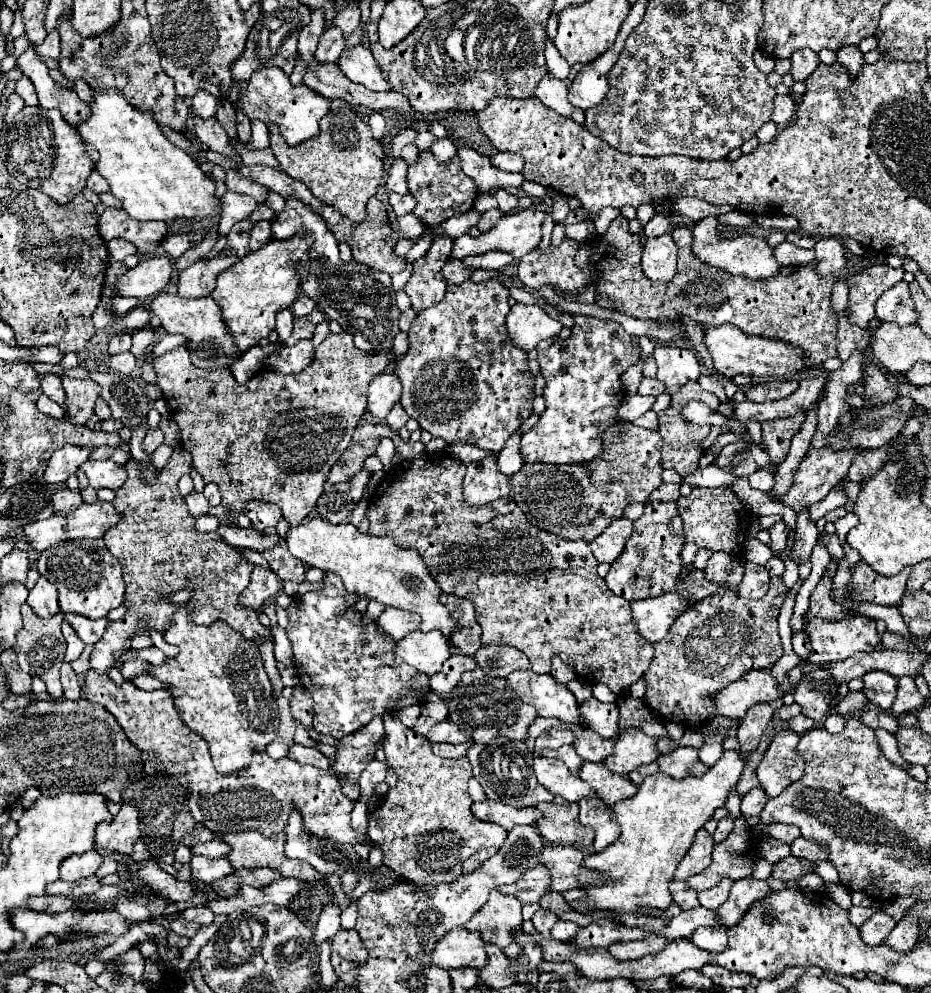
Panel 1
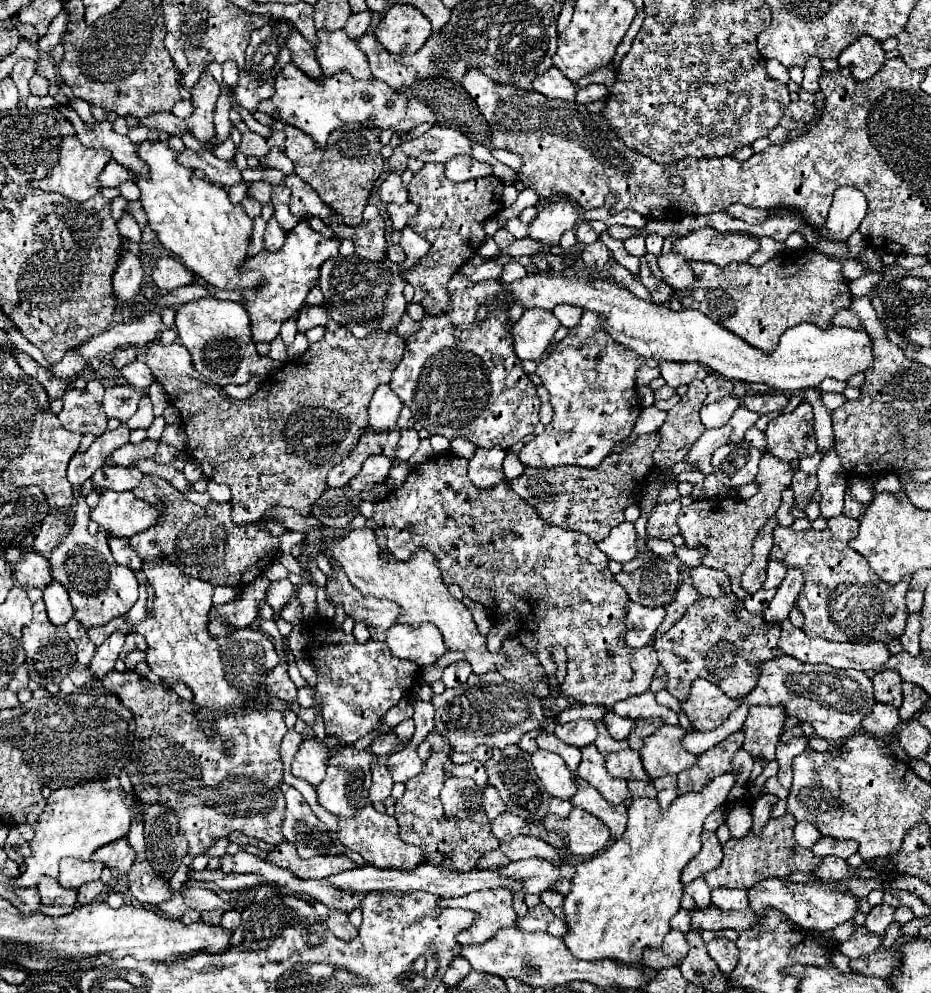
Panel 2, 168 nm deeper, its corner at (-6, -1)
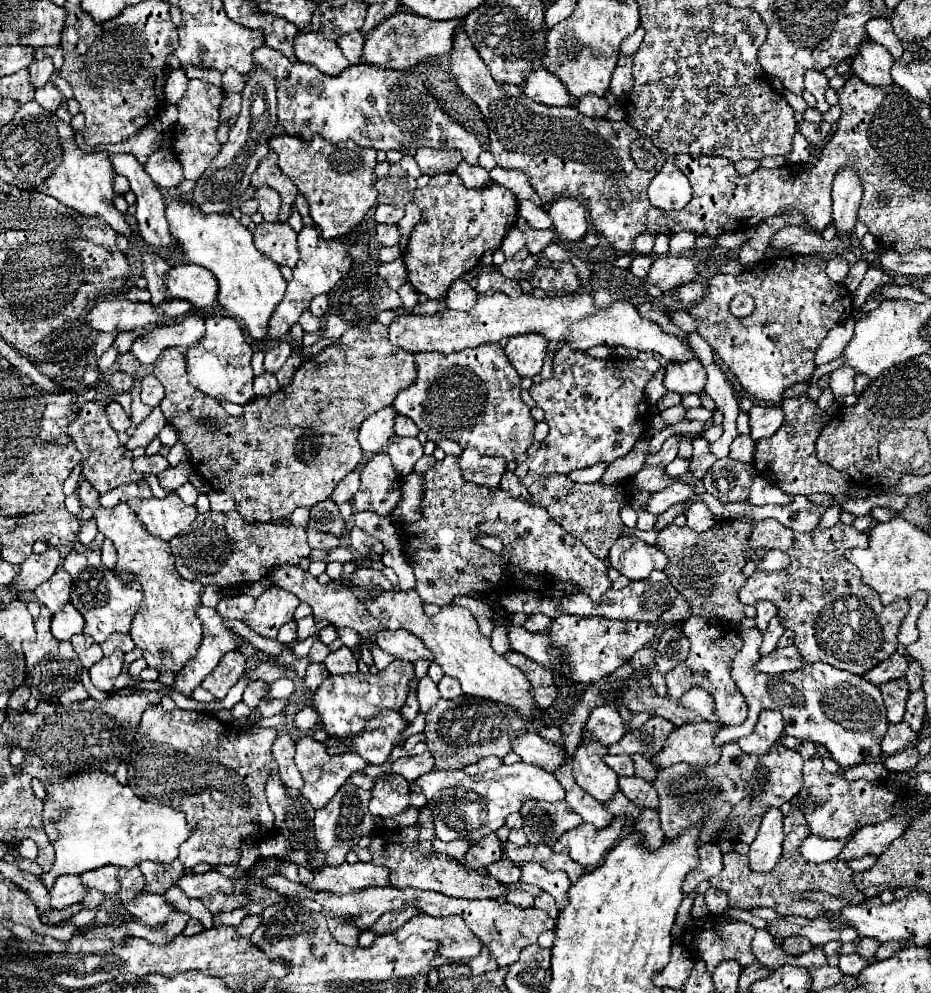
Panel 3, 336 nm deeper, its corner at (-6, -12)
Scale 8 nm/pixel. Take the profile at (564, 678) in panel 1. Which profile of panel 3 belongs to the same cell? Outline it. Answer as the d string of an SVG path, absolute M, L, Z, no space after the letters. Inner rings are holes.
M533 614L533 616L529 616L527 620L525 620L525 628L529 630L529 632L545 632L547 628L549 628L549 624L551 624L551 618L549 616L545 616L545 614Z

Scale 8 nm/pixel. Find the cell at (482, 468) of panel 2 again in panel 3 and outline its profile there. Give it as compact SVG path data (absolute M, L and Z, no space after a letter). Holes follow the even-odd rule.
M463 450L459 456L461 474L467 482L487 488L499 488L499 480L507 468L503 458L493 456L481 456L473 450Z

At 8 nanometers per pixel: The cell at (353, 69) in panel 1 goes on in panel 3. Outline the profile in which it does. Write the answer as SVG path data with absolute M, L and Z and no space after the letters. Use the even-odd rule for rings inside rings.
M299 32L295 36L295 58L317 66L327 76L337 76L349 66L339 46L317 32Z

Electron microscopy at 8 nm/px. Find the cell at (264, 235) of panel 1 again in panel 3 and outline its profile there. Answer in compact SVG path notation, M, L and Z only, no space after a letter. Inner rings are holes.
M261 222L253 232L253 240L259 252L265 252L265 256L269 256L273 262L281 266L293 268L299 260L297 234L289 224Z

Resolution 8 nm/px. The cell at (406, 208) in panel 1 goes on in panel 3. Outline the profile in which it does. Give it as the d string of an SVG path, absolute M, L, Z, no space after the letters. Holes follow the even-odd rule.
M377 224L375 234L377 234L377 242L381 246L397 246L399 244L399 230L397 230L397 226Z

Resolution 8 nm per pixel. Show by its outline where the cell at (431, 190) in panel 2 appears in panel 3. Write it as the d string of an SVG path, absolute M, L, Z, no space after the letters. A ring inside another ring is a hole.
M437 174L431 178L431 182L425 188L417 188L415 194L415 204L421 210L421 220L411 232L411 238L403 250L403 262L407 266L407 276L411 286L419 294L427 294L429 298L441 298L447 294L449 286L453 280L461 278L465 272L473 270L487 250L497 250L501 246L503 236L515 228L515 222L519 218L519 204L517 196L509 190L499 186L497 182L491 182L485 188L465 188L461 184L461 178L453 174Z

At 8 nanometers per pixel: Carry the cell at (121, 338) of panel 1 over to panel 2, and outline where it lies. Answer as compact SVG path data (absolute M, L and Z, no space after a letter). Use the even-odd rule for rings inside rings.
M125 347L125 349L119 349L119 351L115 353L115 357L113 357L113 365L115 365L117 369L121 369L123 365L131 363L135 357L137 357L135 347Z

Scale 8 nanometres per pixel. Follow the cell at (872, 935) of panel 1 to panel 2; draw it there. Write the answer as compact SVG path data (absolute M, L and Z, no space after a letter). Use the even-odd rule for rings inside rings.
M859 927L851 935L851 939L847 939L841 945L841 953L847 955L849 959L857 959L857 957L863 957L863 955L873 953L881 943L883 943L883 935L877 937L877 933L869 933L869 929Z

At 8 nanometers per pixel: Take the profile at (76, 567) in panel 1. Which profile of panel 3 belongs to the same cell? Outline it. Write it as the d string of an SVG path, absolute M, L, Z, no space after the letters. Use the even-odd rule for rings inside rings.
M93 550L93 552L85 552L85 554L77 554L77 552L69 552L63 568L73 576L73 584L71 584L71 604L83 614L85 618L85 628L83 634L91 636L95 642L105 642L109 638L109 634L113 632L123 632L129 634L131 622L139 610L139 604L143 600L143 592L141 592L141 584L123 584L119 576L115 576L113 570L109 570L107 566L101 564L101 550Z

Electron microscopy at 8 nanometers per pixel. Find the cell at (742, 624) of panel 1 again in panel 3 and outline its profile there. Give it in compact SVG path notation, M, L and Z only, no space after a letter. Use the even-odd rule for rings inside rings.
M691 616L683 626L683 634L689 638L691 650L689 650L689 656L685 662L677 664L673 670L669 670L665 674L668 696L677 699L693 686L705 688L715 700L715 716L719 718L721 724L725 724L725 726L743 724L747 718L747 702L729 676L731 662L741 648L741 638L737 636L733 624L729 624L727 620L717 620L717 618Z

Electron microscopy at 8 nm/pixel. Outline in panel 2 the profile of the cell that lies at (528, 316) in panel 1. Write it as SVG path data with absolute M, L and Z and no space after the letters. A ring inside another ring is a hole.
M527 309L513 325L513 345L517 357L521 361L537 361L559 327L561 323L551 311Z

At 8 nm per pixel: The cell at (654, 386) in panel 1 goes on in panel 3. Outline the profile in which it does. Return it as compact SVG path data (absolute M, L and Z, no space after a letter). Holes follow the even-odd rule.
M667 392L663 398L659 398L659 402L657 402L657 408L659 408L659 412L663 412L663 410L667 410L667 408L671 408L671 406L677 406L681 402L681 394L671 394L671 392Z

